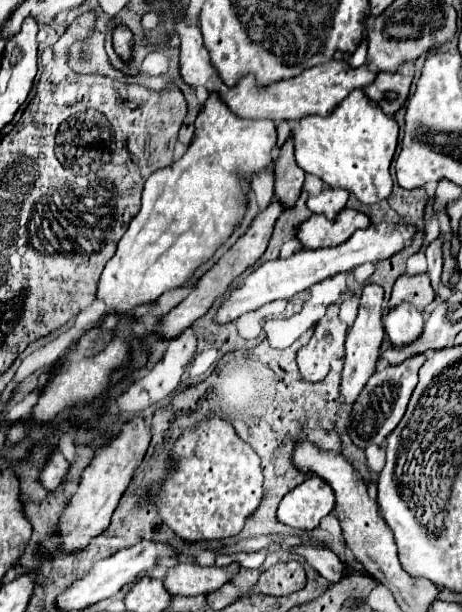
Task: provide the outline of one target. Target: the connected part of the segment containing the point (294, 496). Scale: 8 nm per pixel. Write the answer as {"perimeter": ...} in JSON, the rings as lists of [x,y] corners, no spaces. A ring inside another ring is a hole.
{"perimeter":[[[309,476],[281,500],[277,516],[291,528],[313,530],[319,526],[321,518],[333,510],[333,506],[335,494],[331,486],[317,476]]]}

